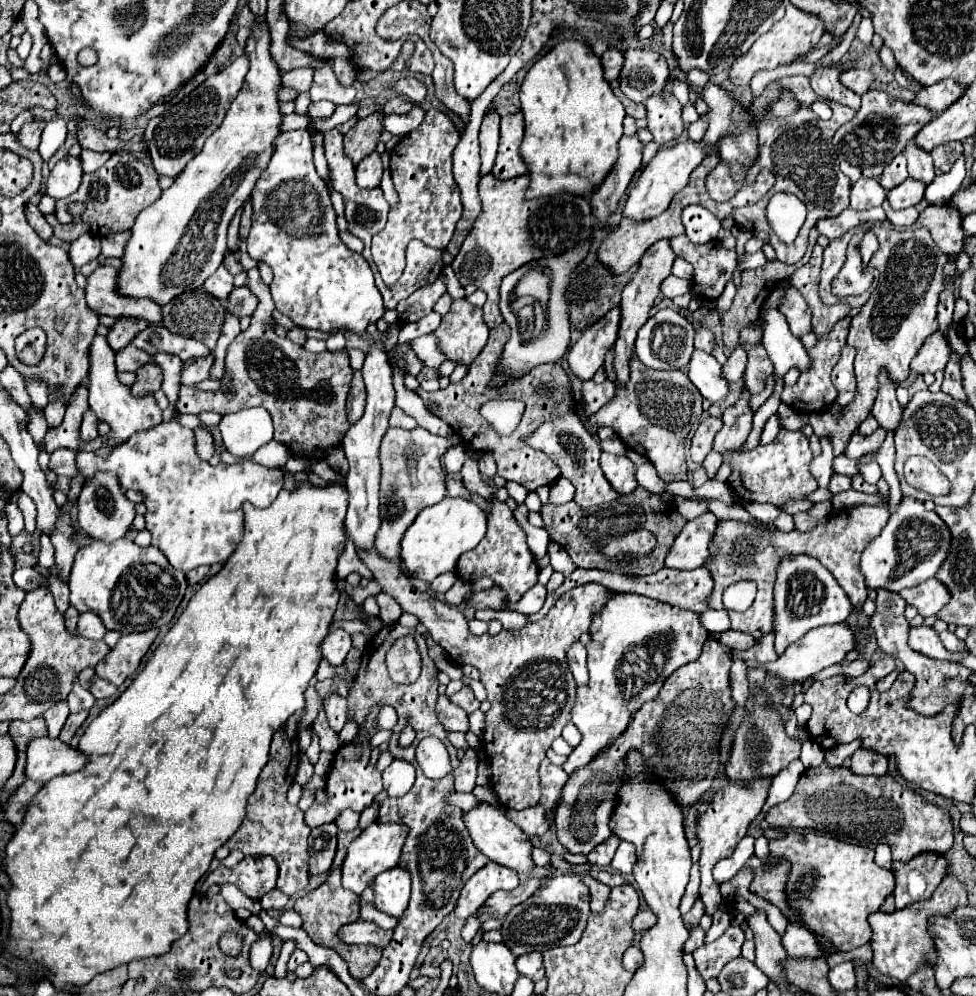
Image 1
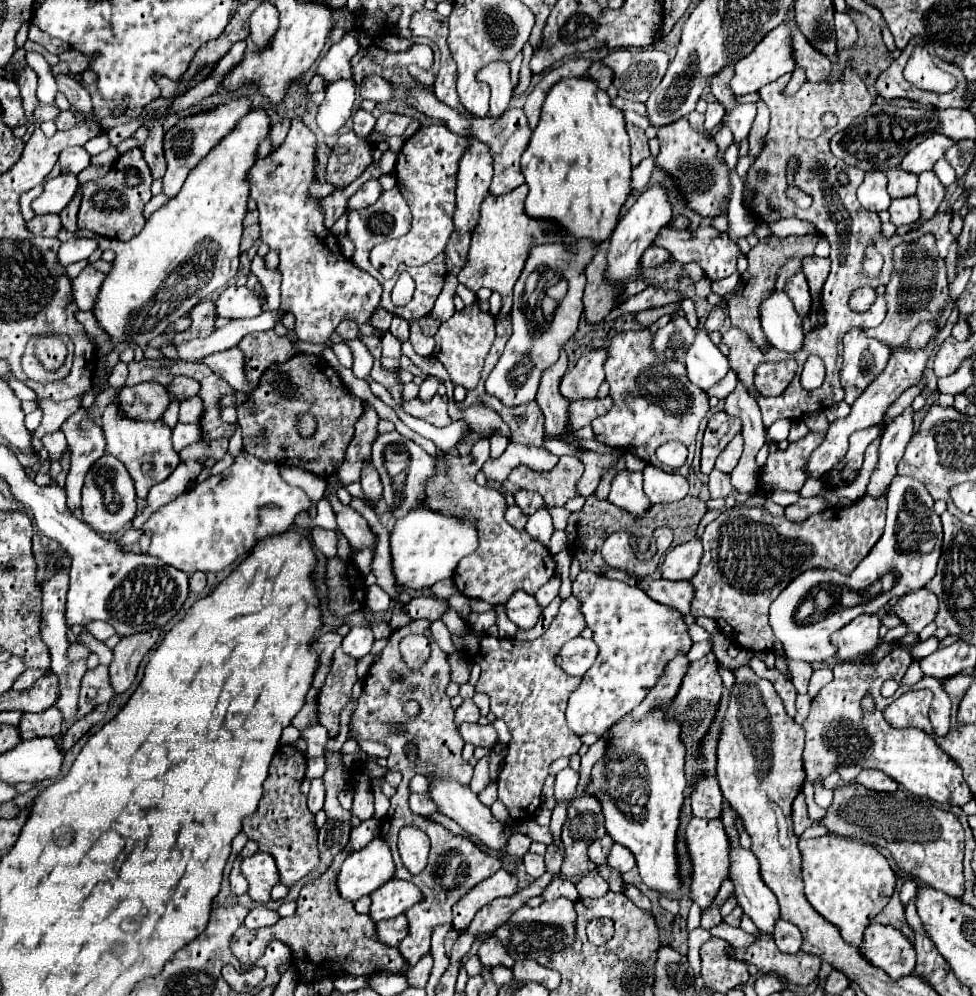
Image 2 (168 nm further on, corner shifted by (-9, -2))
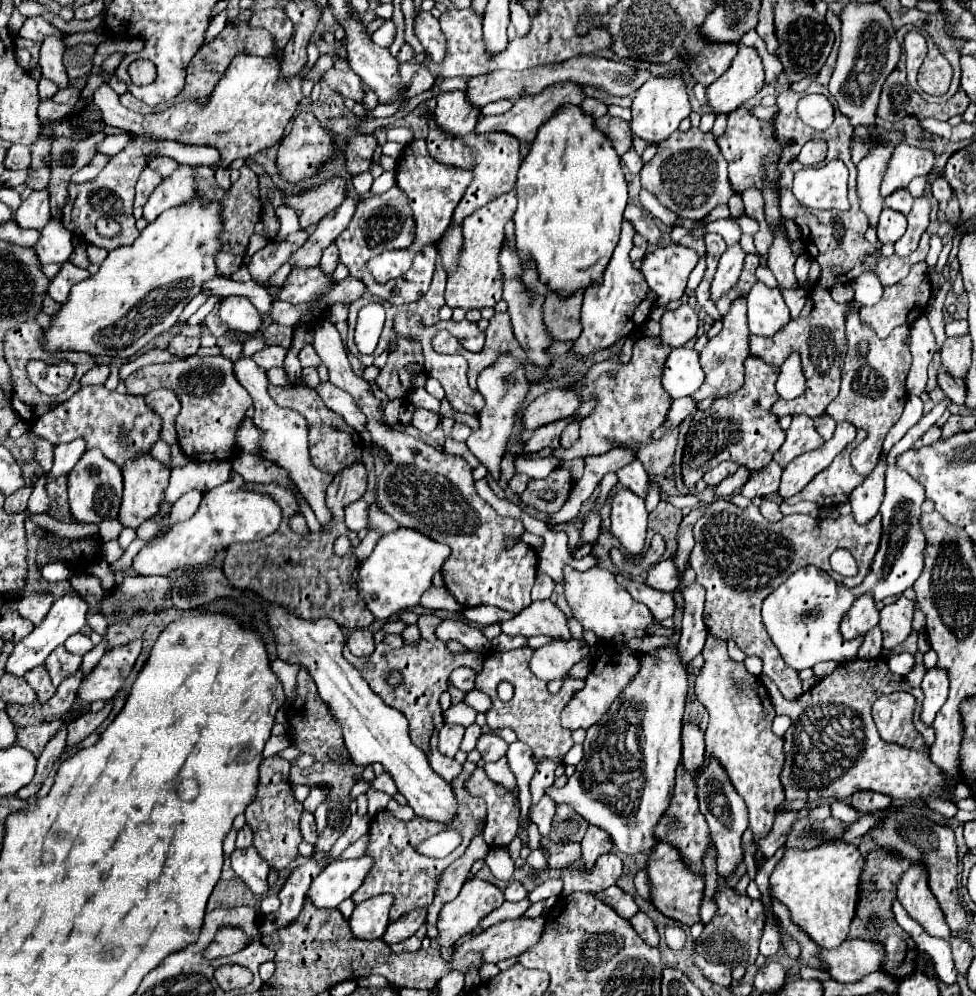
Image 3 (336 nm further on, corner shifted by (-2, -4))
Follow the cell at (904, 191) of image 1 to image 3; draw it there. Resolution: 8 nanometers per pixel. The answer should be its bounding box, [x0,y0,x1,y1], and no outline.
[877,209,907,243]

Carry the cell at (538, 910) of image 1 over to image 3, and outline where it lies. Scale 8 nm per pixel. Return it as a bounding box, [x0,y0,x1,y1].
[449,917,545,975]

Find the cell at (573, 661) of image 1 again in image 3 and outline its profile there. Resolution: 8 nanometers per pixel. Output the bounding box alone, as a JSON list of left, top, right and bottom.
[529,639,589,681]

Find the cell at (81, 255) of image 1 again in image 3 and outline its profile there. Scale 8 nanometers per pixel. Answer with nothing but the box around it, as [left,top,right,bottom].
[33,217,73,263]

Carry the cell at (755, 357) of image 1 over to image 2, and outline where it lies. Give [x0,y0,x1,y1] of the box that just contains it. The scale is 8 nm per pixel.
[728,235,818,351]

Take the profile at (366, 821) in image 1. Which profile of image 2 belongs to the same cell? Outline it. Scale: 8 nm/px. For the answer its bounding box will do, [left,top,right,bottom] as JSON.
[350,817,378,851]

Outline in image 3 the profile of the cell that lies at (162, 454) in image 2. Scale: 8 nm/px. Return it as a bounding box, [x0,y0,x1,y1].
[117,455,171,529]

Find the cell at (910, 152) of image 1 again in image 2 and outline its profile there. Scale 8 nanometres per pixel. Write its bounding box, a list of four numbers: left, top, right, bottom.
[916,171,944,221]

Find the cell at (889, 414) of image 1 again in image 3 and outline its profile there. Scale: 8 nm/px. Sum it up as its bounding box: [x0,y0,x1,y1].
[851,461,885,523]

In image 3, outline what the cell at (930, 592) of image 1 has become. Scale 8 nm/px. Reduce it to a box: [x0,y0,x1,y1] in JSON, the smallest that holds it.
[879,597,915,649]

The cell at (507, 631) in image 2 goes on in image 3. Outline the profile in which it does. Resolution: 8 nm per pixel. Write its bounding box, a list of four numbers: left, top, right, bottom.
[463,605,513,627]

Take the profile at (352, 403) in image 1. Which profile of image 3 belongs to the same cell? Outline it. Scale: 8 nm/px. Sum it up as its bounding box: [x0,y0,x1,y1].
[223,463,375,631]

